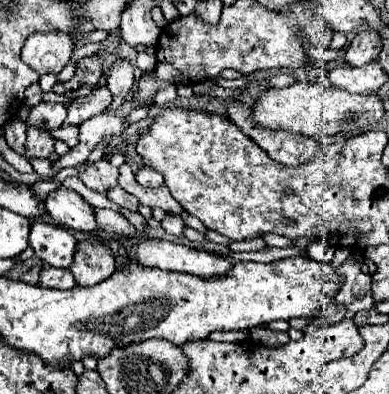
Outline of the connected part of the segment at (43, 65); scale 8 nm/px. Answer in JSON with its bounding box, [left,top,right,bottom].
[22,31,72,75]

